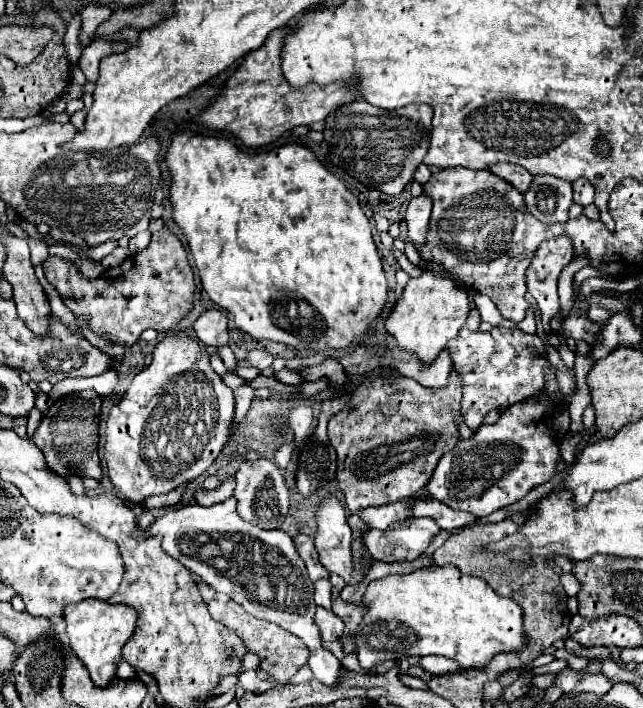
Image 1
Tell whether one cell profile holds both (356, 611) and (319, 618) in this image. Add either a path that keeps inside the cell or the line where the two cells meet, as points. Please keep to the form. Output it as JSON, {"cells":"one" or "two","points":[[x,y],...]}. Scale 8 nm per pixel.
{"cells":"two","points":[[331,609],[344,622],[345,629],[343,635]]}

